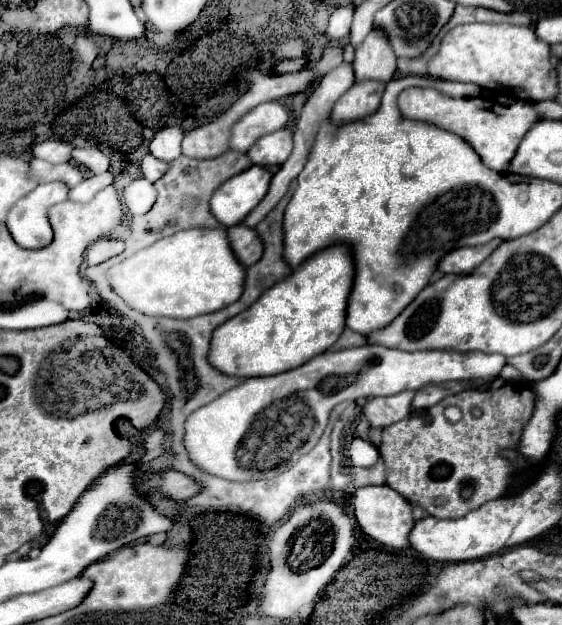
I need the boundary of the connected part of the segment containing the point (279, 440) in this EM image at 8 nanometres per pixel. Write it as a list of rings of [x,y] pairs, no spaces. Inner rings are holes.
[[[376,344],[324,352],[282,374],[246,378],[224,396],[192,412],[186,420],[184,446],[192,462],[208,474],[226,480],[270,478],[292,468],[300,456],[314,448],[332,408],[344,400],[392,396],[402,390],[418,390],[430,382],[498,376],[504,366],[504,356],[482,352],[402,352]]]

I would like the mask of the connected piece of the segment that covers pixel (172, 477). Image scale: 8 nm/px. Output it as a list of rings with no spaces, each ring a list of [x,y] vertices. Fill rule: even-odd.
[[[170,470],[162,476],[160,480],[160,490],[164,496],[174,498],[174,500],[188,500],[192,496],[196,496],[196,492],[200,492],[200,484],[196,480],[192,480],[190,476],[184,476],[182,472]]]

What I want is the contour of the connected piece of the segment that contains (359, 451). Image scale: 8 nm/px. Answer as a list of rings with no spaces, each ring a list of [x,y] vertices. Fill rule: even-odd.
[[[354,438],[354,442],[350,444],[350,458],[354,466],[364,466],[364,468],[374,466],[378,462],[378,456],[380,456],[378,448],[368,440]]]

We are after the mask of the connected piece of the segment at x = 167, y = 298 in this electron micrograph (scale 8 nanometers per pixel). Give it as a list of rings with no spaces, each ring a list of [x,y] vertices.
[[[188,228],[180,230],[172,236],[166,236],[152,246],[136,252],[124,262],[116,264],[108,270],[110,284],[134,310],[148,316],[168,316],[168,318],[194,318],[202,314],[216,312],[220,308],[236,302],[246,284],[246,268],[244,264],[236,264],[236,256],[232,256],[232,248],[228,248],[228,236],[224,236],[226,228]]]

